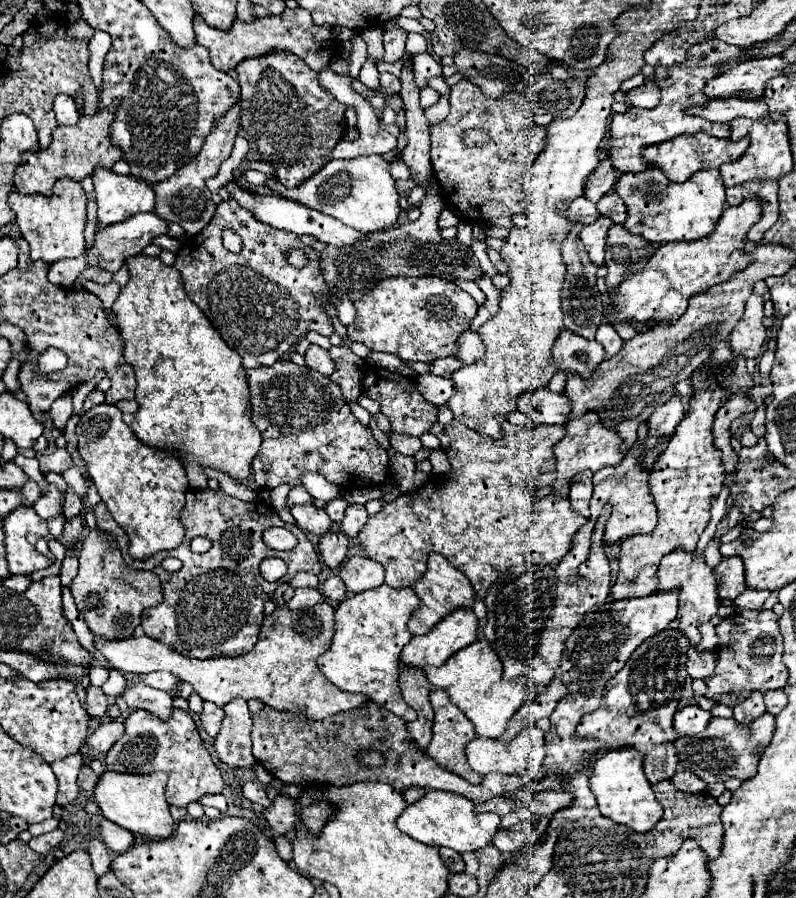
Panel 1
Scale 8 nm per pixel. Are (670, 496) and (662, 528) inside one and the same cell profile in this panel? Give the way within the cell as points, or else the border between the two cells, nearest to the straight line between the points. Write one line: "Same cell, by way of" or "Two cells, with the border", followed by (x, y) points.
Same cell, by way of (669, 514)

